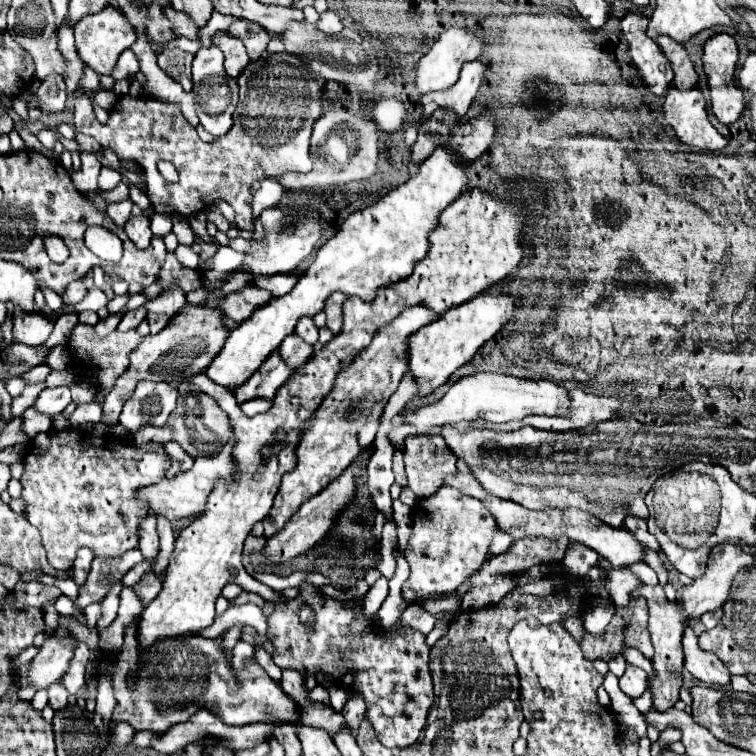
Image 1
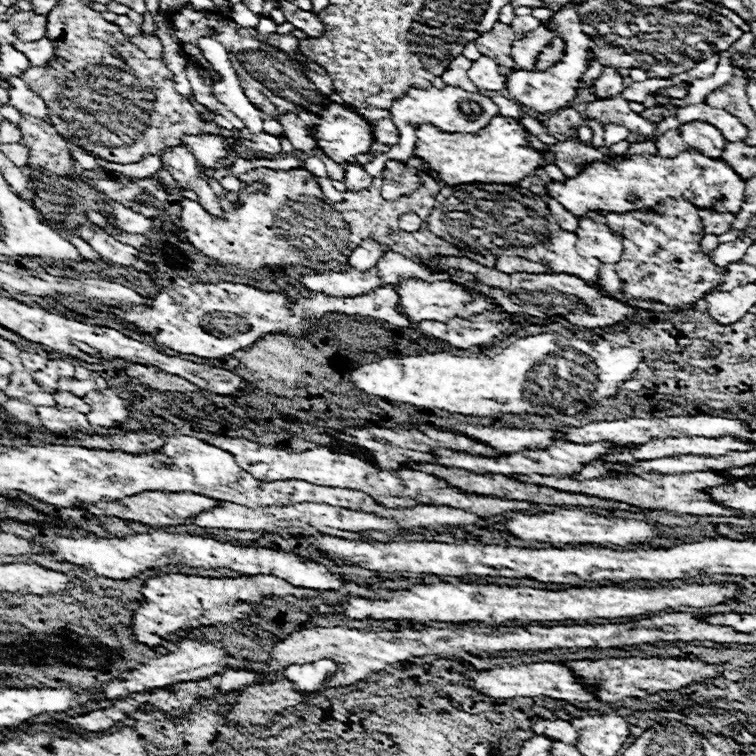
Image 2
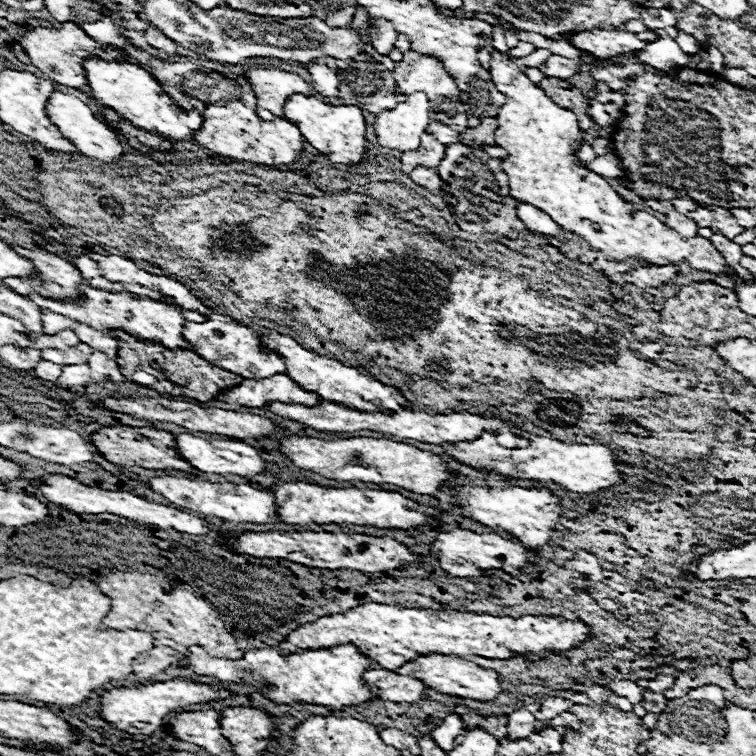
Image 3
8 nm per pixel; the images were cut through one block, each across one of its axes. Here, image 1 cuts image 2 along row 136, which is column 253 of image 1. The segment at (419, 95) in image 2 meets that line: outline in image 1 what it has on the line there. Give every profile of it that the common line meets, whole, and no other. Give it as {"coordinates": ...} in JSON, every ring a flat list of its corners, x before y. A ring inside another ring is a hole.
{"coordinates":[[257,398,249,400,241,404,241,409,244,410,244,413,249,417,252,417,261,412,266,412,270,410,272,402,270,400,264,400,264,398]]}

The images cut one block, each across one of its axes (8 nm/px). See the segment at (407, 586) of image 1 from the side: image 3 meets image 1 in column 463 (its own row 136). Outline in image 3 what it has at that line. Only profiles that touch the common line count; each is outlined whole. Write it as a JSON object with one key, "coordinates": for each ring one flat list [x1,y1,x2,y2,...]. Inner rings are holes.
{"coordinates":[[496,50,492,54,490,74,496,88,506,96,506,104,498,108,494,140,508,152,508,158,502,160,502,170,508,176,512,198,540,208,564,230,582,236,610,260,638,260,652,266,688,264,702,272,736,276,732,266,710,240,702,236,680,238,658,218,644,210,636,210,632,202,626,202,606,178,584,168,576,158,576,150,584,142,584,136,574,112,554,104,550,96,528,80,522,66,506,62,504,54]]}

